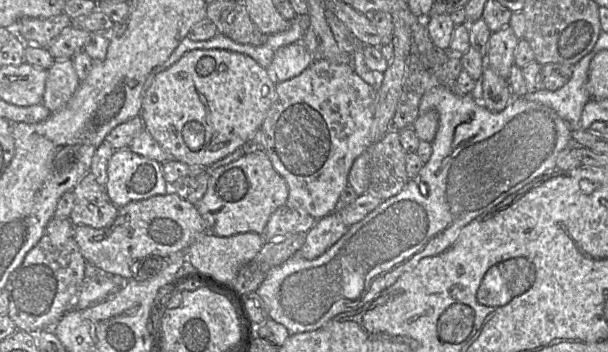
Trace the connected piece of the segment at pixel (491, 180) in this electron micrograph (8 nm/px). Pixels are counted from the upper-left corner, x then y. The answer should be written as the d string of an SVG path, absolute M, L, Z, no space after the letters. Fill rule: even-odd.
M480 79L476 81L471 94L458 95L440 84L433 84L426 90L420 100L419 114L435 110L439 116L429 161L424 163L417 176L410 179L397 195L383 200L361 221L350 226L321 256L307 260L295 254L283 264L272 268L256 290L267 308L269 319L283 325L289 335L294 335L317 330L336 315L362 307L392 286L402 274L413 269L422 258L436 256L449 249L461 228L473 219L554 169L558 155L574 141L573 126L547 105L512 95L502 111L494 112L482 104L482 97ZM420 183L427 185L427 195L420 193Z

